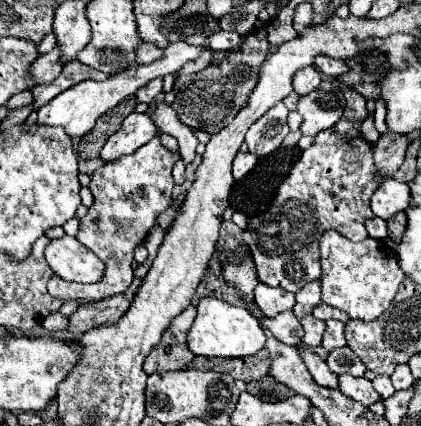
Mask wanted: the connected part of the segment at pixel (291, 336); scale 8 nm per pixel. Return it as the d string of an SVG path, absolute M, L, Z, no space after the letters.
M283 311L273 319L263 319L261 327L273 333L273 337L279 339L281 343L293 347L297 347L303 337L303 327L299 325L299 319L293 315L293 311Z

